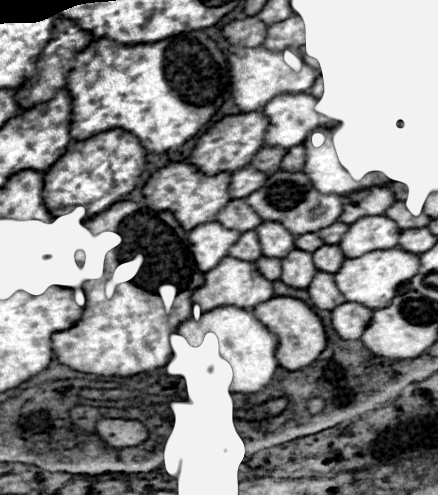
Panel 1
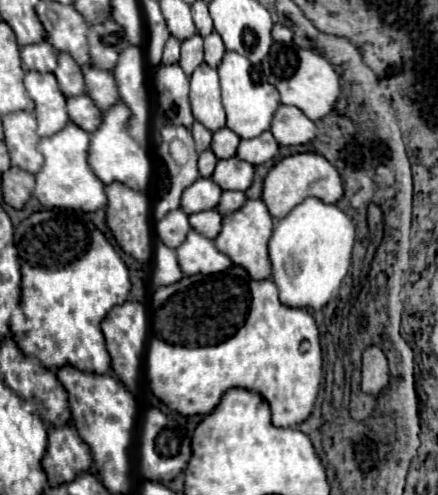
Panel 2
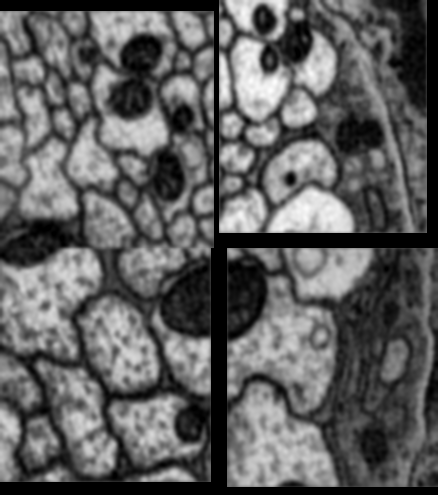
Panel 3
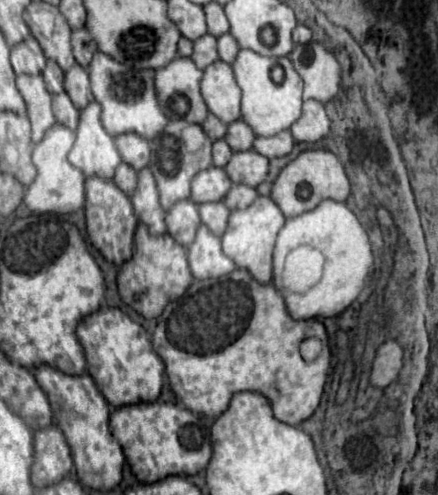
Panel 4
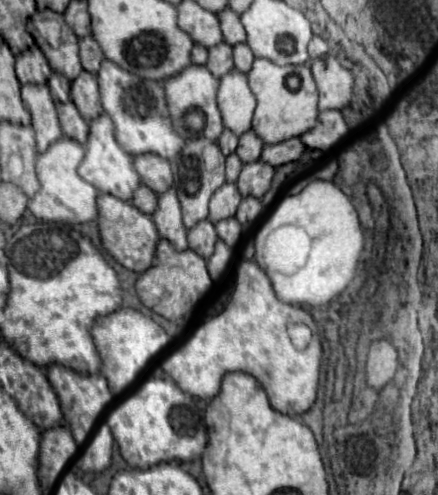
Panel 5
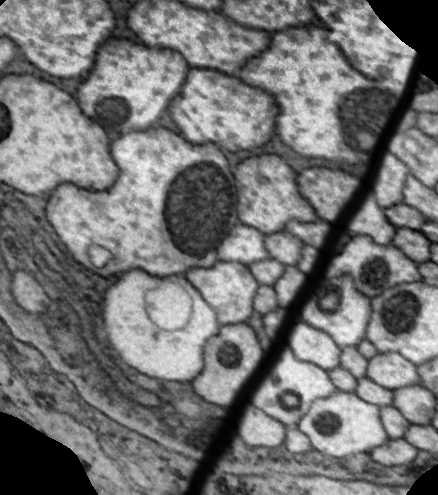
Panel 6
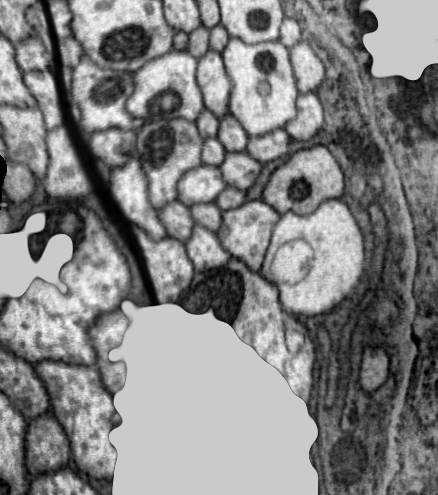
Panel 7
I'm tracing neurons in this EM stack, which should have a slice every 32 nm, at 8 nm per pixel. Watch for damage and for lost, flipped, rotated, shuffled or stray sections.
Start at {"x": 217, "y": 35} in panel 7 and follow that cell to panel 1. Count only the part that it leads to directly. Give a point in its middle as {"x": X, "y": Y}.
{"x": 420, "y": 240}

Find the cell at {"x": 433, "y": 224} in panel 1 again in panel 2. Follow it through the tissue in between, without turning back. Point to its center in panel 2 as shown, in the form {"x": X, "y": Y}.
{"x": 204, "y": 24}

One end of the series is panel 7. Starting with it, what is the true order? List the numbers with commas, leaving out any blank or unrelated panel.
7, 6, 5, 4, 3, 2, 1

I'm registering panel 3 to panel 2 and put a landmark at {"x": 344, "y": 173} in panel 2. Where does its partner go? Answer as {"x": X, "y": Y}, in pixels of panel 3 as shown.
{"x": 340, "y": 157}

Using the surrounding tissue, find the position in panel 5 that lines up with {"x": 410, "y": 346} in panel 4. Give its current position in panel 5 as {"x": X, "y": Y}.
{"x": 405, "y": 346}

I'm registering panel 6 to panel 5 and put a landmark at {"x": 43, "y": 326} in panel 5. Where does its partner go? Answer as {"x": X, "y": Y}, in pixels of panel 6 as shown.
{"x": 300, "y": 64}

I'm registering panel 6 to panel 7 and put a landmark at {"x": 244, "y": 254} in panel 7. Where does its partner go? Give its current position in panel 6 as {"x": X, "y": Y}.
{"x": 212, "y": 272}

